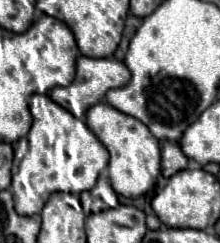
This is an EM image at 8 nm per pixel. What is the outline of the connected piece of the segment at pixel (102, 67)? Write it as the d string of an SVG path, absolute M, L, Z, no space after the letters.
M80 55L78 57L78 65L76 65L76 79L72 81L70 87L54 87L50 97L60 105L64 107L66 111L70 111L74 117L78 119L84 119L86 111L100 103L106 95L108 89L114 89L114 87L124 87L126 83L130 81L130 71L124 63L116 61L116 59L90 59L90 57L84 57Z

